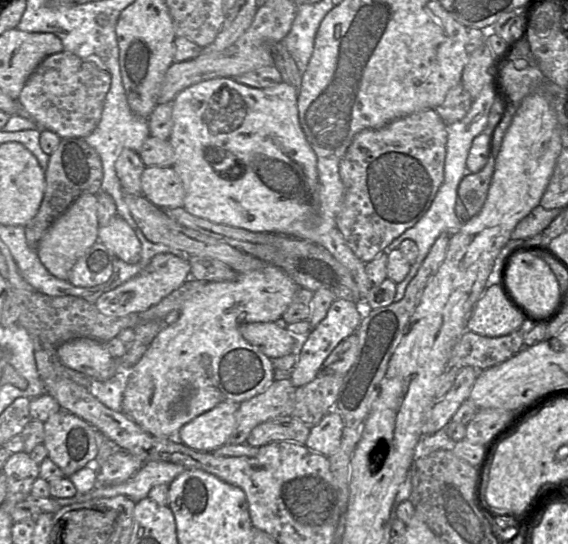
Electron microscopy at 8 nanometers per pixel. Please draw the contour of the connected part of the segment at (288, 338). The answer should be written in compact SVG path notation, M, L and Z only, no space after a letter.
M275 322L245 323L240 333L251 345L257 347L270 359L277 359L295 352L297 339Z

